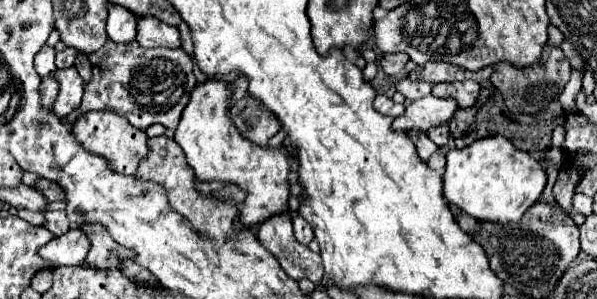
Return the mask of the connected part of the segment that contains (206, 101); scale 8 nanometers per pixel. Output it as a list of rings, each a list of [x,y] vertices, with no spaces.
[[[209,80],[197,84],[191,92],[189,104],[181,114],[181,122],[175,130],[175,142],[183,148],[187,164],[193,168],[201,182],[229,182],[247,192],[239,210],[239,222],[243,228],[257,228],[261,222],[275,214],[287,214],[289,210],[289,160],[285,150],[271,150],[251,144],[239,134],[229,118],[231,84]]]

